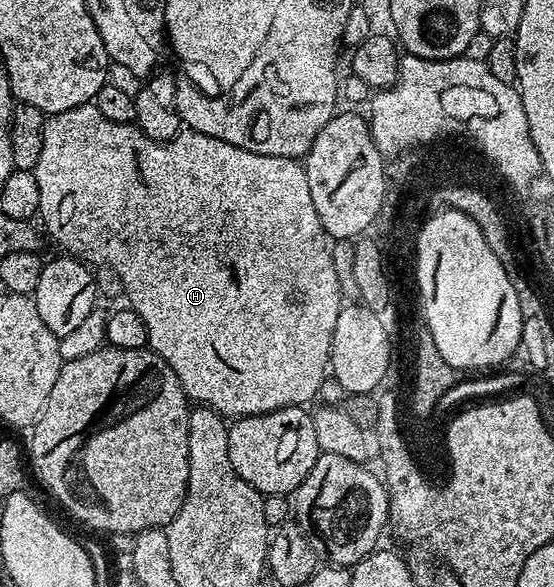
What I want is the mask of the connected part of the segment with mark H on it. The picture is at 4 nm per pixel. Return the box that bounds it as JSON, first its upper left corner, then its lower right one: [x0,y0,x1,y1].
[35,103,339,418]

